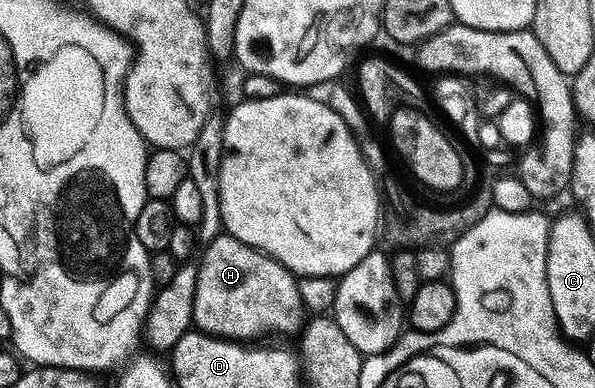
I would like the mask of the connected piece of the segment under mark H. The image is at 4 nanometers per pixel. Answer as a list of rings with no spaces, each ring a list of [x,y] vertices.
[[[228,234],[218,235],[211,243],[205,244],[202,259],[197,260],[198,276],[196,277],[196,297],[194,298],[194,322],[197,330],[208,335],[217,335],[219,339],[235,341],[254,341],[257,335],[268,331],[297,332],[304,323],[304,312],[300,301],[298,279],[293,271],[280,265],[255,247],[244,245],[236,237]]]

